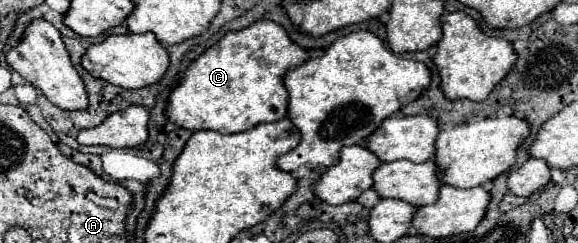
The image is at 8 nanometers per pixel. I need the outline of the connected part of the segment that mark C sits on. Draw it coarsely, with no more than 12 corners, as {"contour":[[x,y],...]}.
{"contour":[[273,20],[229,32],[187,68],[167,118],[245,132],[287,116],[309,58]]}

